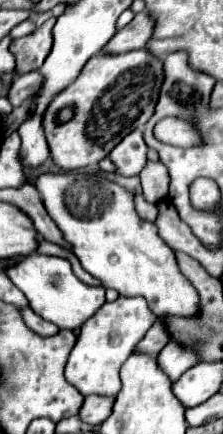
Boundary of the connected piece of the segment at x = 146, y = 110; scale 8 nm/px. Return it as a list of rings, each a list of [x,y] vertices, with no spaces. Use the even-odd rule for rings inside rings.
[[[147,48],[131,50],[123,54],[97,54],[87,62],[79,74],[79,78],[59,92],[45,116],[43,128],[51,148],[51,158],[63,170],[79,170],[91,164],[99,164],[121,138],[125,138],[131,130],[143,126],[159,98],[159,90],[163,84],[163,60],[153,56]],[[63,108],[73,108],[73,116],[63,120]]]

